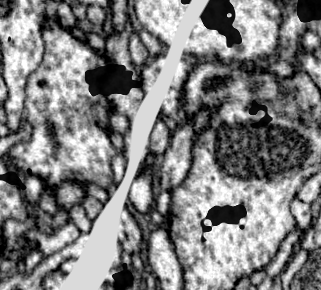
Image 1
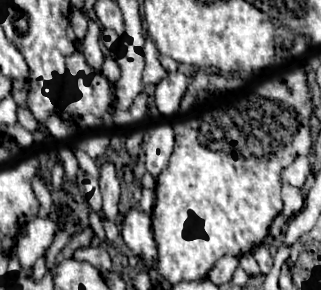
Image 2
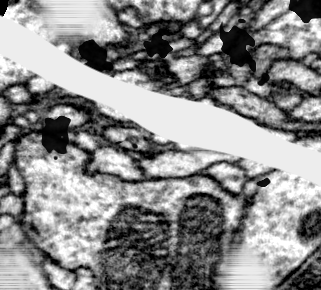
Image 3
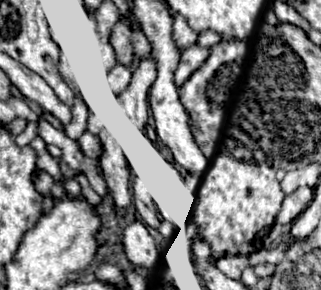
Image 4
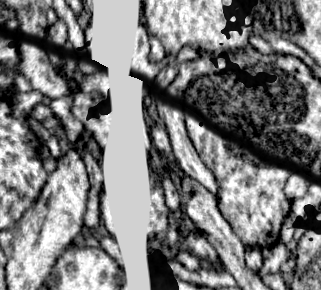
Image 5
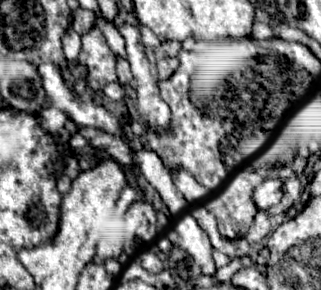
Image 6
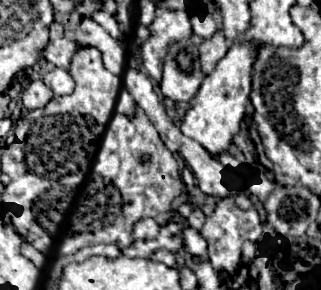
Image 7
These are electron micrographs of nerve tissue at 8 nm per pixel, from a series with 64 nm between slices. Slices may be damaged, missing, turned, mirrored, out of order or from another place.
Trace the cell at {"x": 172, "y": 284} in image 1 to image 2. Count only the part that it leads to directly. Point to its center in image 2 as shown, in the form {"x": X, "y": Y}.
{"x": 137, "y": 229}

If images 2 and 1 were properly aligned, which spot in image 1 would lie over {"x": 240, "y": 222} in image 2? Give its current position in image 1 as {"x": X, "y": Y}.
{"x": 253, "y": 239}

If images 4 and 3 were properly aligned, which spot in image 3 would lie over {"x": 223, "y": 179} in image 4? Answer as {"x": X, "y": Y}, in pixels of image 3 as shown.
{"x": 97, "y": 206}

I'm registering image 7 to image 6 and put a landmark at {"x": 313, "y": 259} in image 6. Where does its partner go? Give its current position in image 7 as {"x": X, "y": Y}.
{"x": 3, "y": 21}

